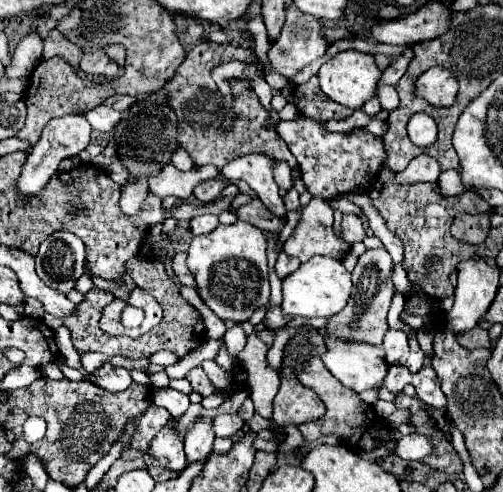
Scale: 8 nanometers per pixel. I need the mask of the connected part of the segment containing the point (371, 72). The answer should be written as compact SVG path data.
M343 50L339 54L335 54L331 60L327 60L319 72L319 84L321 84L321 90L335 102L347 106L347 108L361 108L367 100L373 98L375 94L375 86L381 78L379 70L377 70L377 64L375 64L375 58L371 54L365 54L365 52L357 52L357 50Z

